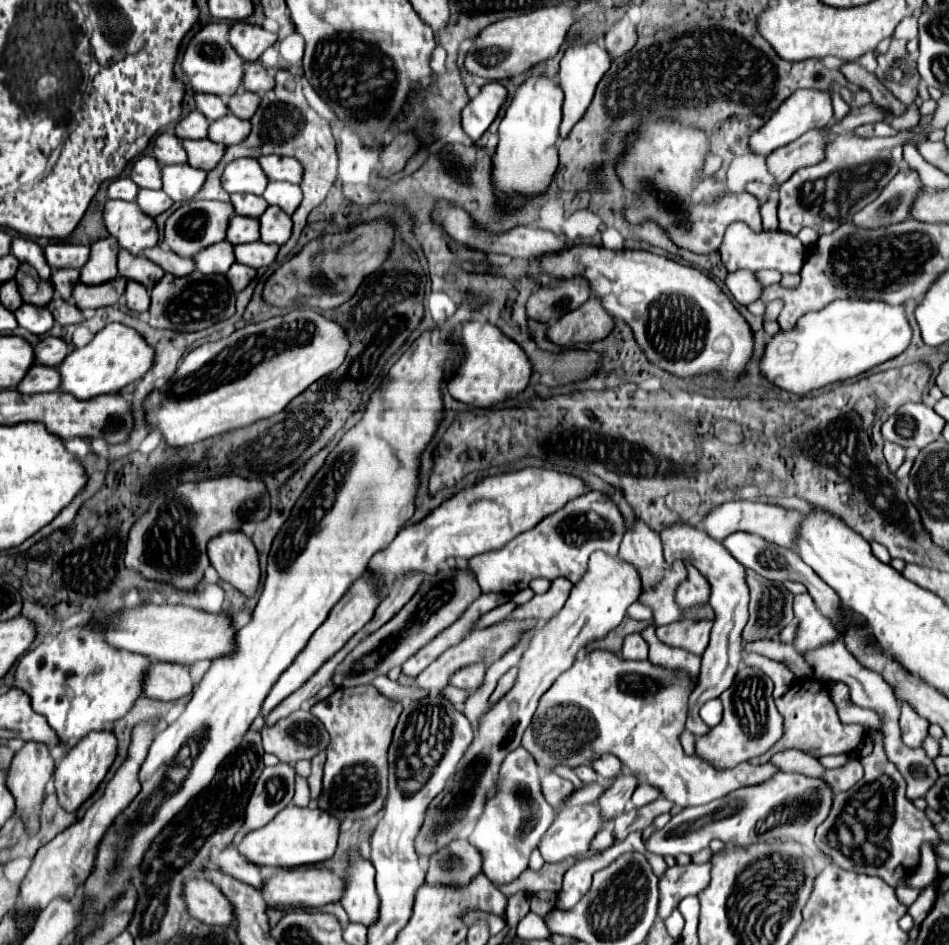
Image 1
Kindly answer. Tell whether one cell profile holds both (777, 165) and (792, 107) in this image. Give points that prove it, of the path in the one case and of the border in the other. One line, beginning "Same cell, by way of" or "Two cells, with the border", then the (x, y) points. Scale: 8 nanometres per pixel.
Two cells, with the border (765, 158), (774, 149), (792, 143), (792, 141), (801, 137), (804, 133), (812, 129), (824, 128)

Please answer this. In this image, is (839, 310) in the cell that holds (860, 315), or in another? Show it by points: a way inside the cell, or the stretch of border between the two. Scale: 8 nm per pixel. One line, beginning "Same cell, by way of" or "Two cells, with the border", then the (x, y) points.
Same cell, by way of (850, 311)

